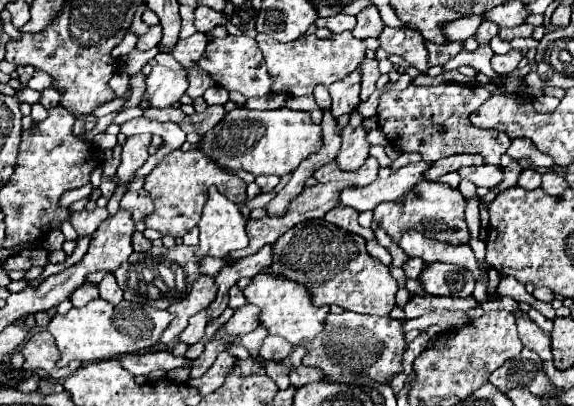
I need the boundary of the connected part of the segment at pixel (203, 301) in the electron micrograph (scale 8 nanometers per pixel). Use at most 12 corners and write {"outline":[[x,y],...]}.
{"outline":[[213,277],[197,279],[185,299],[167,307],[175,319],[163,331],[159,345],[173,343],[189,317],[215,299]]}

